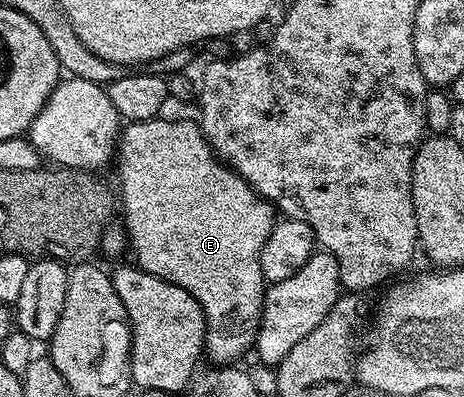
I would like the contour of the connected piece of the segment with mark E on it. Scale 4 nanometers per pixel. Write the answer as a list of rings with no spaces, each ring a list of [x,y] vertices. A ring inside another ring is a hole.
[[[155,119],[152,121],[131,121],[121,130],[116,150],[116,166],[118,165],[118,181],[122,184],[122,197],[120,193],[120,217],[126,220],[124,232],[128,238],[129,248],[134,249],[134,257],[137,268],[146,273],[156,275],[176,287],[184,287],[196,303],[200,303],[202,314],[206,316],[206,344],[204,353],[207,358],[211,357],[213,364],[218,367],[226,367],[237,357],[242,357],[246,352],[251,352],[252,346],[258,339],[258,324],[262,318],[262,301],[266,298],[267,283],[262,278],[260,271],[260,251],[264,243],[268,243],[268,235],[276,224],[276,210],[270,202],[258,196],[258,192],[244,180],[238,173],[235,173],[231,166],[226,165],[219,159],[213,147],[206,141],[201,128],[190,121],[162,121]]]

